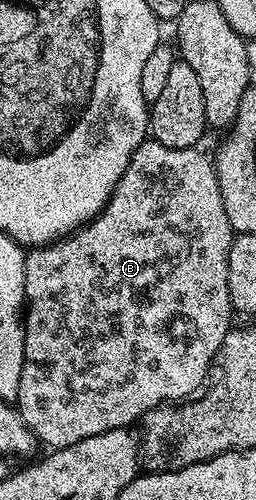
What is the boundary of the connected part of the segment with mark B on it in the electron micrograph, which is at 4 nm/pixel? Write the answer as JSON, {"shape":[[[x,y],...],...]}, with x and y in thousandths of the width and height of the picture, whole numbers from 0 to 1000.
{"shape":[[[602,276],[559,282],[520,308],[488,348],[457,364],[426,404],[387,430],[293,458],[273,472],[215,480],[203,488],[137,492],[98,516],[98,716],[74,766],[66,814],[98,852],[156,890],[188,888],[211,900],[285,892],[316,876],[363,876],[363,868],[410,868],[410,860],[457,860],[555,842],[570,824],[633,808],[711,804],[758,794],[797,774],[793,758],[828,742],[848,700],[879,684],[879,668],[910,652],[910,618],[895,588],[895,500],[926,466],[902,458],[879,430],[879,404],[863,404],[863,372],[848,372],[848,348],[820,310],[758,296],[664,296],[629,292]]]}

